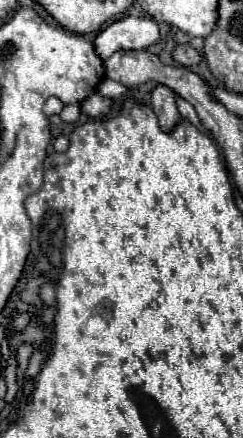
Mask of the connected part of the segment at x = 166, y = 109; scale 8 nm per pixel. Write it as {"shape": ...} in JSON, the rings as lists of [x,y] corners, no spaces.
{"shape":[[[160,84],[152,90],[152,108],[160,120],[160,126],[162,130],[170,130],[178,120],[180,120],[180,114],[178,114],[178,108],[176,108],[176,94]]]}

